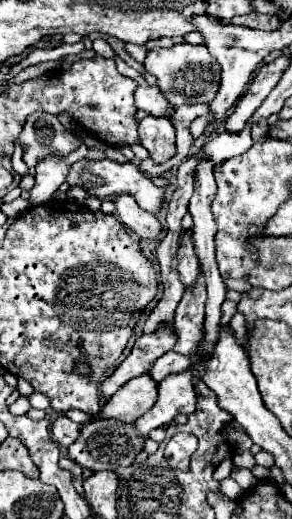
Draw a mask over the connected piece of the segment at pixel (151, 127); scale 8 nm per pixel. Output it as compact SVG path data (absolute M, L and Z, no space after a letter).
M149 115L139 121L139 143L155 163L169 161L175 155L175 127L171 121Z

